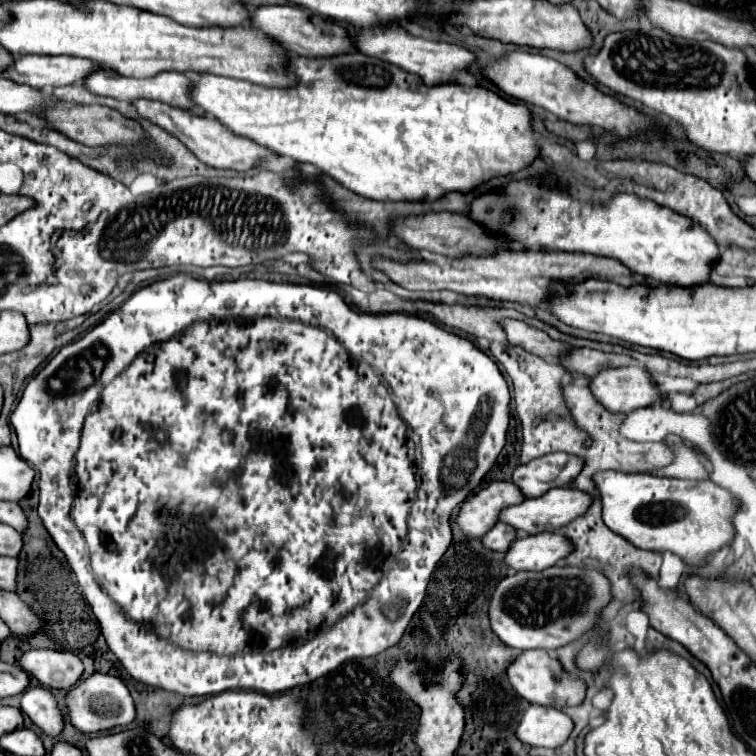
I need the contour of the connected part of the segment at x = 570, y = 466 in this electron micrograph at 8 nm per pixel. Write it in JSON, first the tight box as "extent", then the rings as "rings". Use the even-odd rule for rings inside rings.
{"extent":[510,452,582,498],"rings":[[[564,452],[546,454],[534,458],[528,464],[520,464],[514,468],[510,482],[514,482],[526,498],[540,496],[556,486],[568,486],[570,478],[582,470],[580,458]]]}

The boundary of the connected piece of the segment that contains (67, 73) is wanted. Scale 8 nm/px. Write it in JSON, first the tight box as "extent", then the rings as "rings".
{"extent":[4,54,98,88],"rings":[[[22,54],[14,58],[14,62],[4,70],[4,74],[16,82],[32,88],[42,86],[66,86],[76,84],[84,74],[98,70],[92,62],[84,58],[68,58],[68,56],[38,56],[38,54]]]}

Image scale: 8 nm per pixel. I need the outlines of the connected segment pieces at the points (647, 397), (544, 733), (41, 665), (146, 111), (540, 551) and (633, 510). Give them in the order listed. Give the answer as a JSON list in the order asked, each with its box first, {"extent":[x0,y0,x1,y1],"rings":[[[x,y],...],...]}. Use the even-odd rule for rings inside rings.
[{"extent":[590,366,660,412],"rings":[[[644,366],[600,370],[590,380],[594,398],[610,412],[628,412],[650,406],[660,398]]]},{"extent":[516,704,572,748],"rings":[[[530,704],[520,718],[516,736],[530,746],[556,748],[566,742],[572,732],[572,720],[552,706]]]},{"extent":[18,648,84,690],"rings":[[[36,648],[22,654],[18,666],[34,676],[46,688],[64,688],[68,690],[78,682],[84,672],[82,660],[72,652]]]},{"extent":[132,98,272,172],"rings":[[[144,98],[134,100],[132,104],[142,120],[148,120],[148,122],[164,128],[172,136],[176,136],[184,146],[188,146],[208,166],[246,172],[246,170],[254,168],[258,158],[272,154],[270,150],[264,150],[264,148],[256,146],[254,142],[248,142],[248,138],[236,138],[236,134],[232,134],[230,130],[224,130],[224,126],[220,126],[220,122],[216,122],[214,118],[208,118],[206,114],[200,114],[196,110],[182,110],[182,108],[168,106],[164,102],[152,102],[152,100],[144,100]]]},{"extent":[504,532,568,572],"rings":[[[540,532],[536,536],[516,536],[504,554],[508,568],[516,572],[544,570],[554,566],[568,554],[568,538],[558,532]]]},{"extent":[592,470,734,566],"rings":[[[604,470],[592,476],[602,500],[604,524],[644,550],[670,550],[688,566],[702,564],[708,554],[734,538],[734,494],[712,480],[678,480],[650,474],[626,474]],[[670,502],[670,504],[668,504]]]}]

